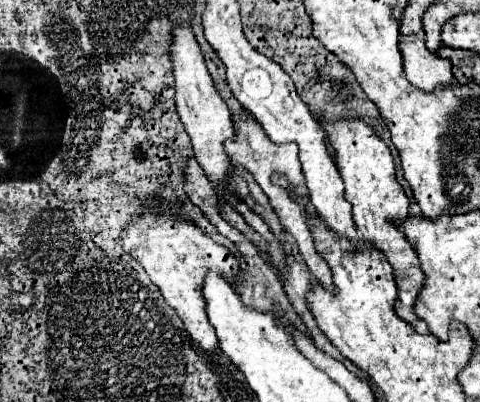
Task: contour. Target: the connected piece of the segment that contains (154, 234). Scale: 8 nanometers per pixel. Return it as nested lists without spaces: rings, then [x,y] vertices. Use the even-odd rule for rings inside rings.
[[[143,210],[141,218],[133,220],[121,232],[121,240],[123,240],[123,250],[131,254],[145,268],[151,282],[163,294],[165,302],[173,306],[173,310],[179,314],[179,318],[185,324],[185,330],[191,334],[195,344],[199,344],[199,348],[203,348],[209,354],[217,352],[219,350],[217,336],[213,332],[213,326],[209,324],[201,288],[207,270],[215,270],[223,274],[227,280],[233,280],[239,274],[237,258],[225,246],[205,236],[195,224],[181,220],[171,212],[161,212],[161,210],[151,210],[151,212]]]

